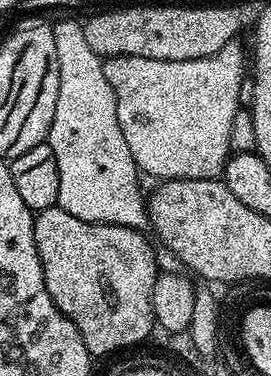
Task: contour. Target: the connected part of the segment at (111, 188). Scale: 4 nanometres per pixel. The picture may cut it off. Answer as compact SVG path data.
M79 18L55 20L51 29L54 49L58 49L58 105L54 105L54 121L48 130L46 142L50 149L54 149L54 161L58 161L56 206L70 213L70 217L78 217L78 221L122 225L144 231L149 226L148 204L145 196L140 196L141 176L130 153L130 145L126 145L126 137L122 137L122 125L118 125L116 94L110 81L106 81L104 59L90 49L83 22Z

